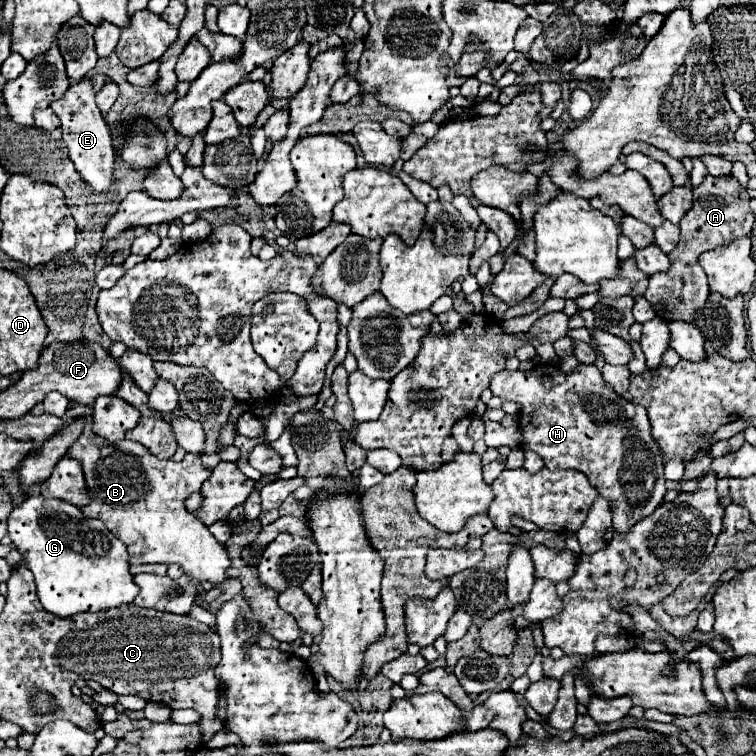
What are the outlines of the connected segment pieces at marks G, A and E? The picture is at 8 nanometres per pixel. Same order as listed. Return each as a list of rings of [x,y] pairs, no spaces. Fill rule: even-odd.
[[[41,494],[25,498],[7,518],[9,538],[27,560],[35,576],[37,596],[43,608],[59,618],[79,612],[101,612],[131,604],[139,594],[129,572],[125,544],[103,522],[85,518],[81,510],[63,500],[47,500]]]
[[[707,174],[705,180],[697,188],[693,188],[693,206],[679,224],[681,240],[669,254],[669,270],[649,276],[649,288],[645,292],[645,298],[651,302],[655,314],[667,322],[695,322],[695,314],[701,312],[709,296],[707,274],[699,266],[699,256],[711,248],[729,244],[735,238],[749,234],[753,222],[755,214],[751,212],[749,198],[745,198],[745,188],[737,182],[737,178]]]
[[[83,78],[81,82],[71,84],[65,96],[55,100],[51,108],[61,120],[63,144],[69,152],[69,160],[75,164],[75,170],[81,174],[83,182],[91,186],[95,194],[107,192],[115,182],[115,148],[113,148],[109,126],[95,104],[95,88],[91,88],[91,80]]]

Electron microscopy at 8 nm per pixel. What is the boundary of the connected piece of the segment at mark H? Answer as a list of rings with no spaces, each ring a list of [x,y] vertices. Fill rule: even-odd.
[[[537,364],[531,372],[519,372],[519,370],[509,372],[509,370],[501,370],[501,372],[497,372],[497,374],[491,378],[491,386],[489,386],[489,388],[491,388],[491,392],[493,392],[495,396],[499,396],[501,400],[513,400],[513,402],[517,402],[517,404],[521,406],[521,412],[519,412],[519,428],[521,428],[521,432],[523,432],[523,444],[521,444],[523,448],[529,448],[529,450],[537,452],[537,454],[545,460],[545,466],[547,466],[549,470],[573,468],[573,470],[579,470],[579,472],[587,474],[591,486],[595,486],[597,492],[599,492],[605,500],[609,500],[609,504],[611,504],[613,530],[615,530],[615,532],[619,532],[619,534],[629,532],[629,528],[631,528],[635,522],[639,522],[641,518],[649,516],[649,514],[663,502],[663,496],[665,496],[665,492],[667,492],[667,484],[665,484],[667,480],[665,480],[665,476],[663,476],[663,456],[661,456],[659,446],[655,444],[655,440],[653,440],[653,436],[651,436],[651,424],[649,424],[647,412],[645,412],[643,406],[633,404],[633,402],[623,400],[621,396],[617,396],[617,394],[601,380],[601,372],[597,370],[597,366],[593,366],[593,364],[581,366],[579,370],[575,370],[575,372],[571,372],[571,374],[563,374],[555,364]]]

